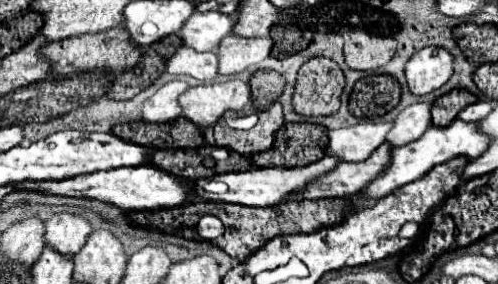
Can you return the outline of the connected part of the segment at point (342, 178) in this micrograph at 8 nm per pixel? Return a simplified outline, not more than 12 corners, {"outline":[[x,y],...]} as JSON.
{"outline":[[385,143],[361,163],[341,163],[291,199],[357,197],[387,169]]}

